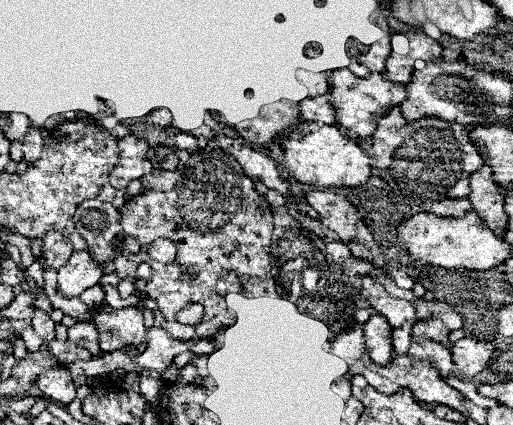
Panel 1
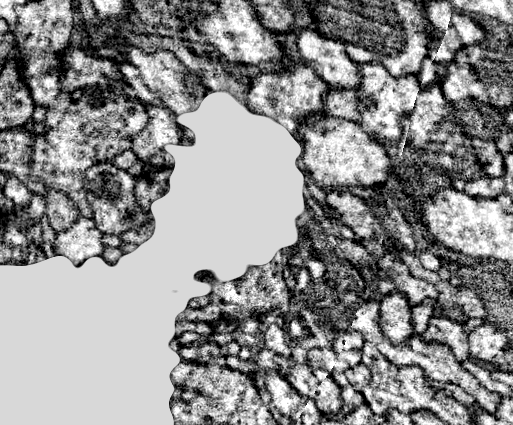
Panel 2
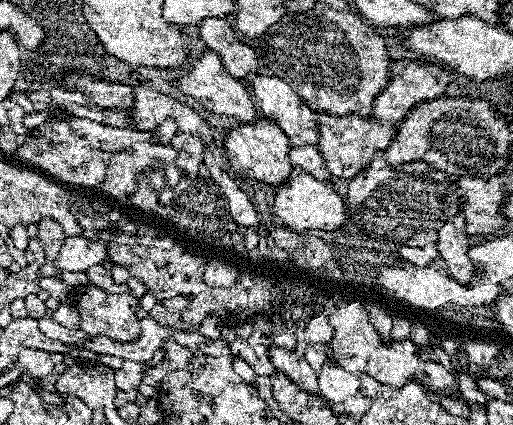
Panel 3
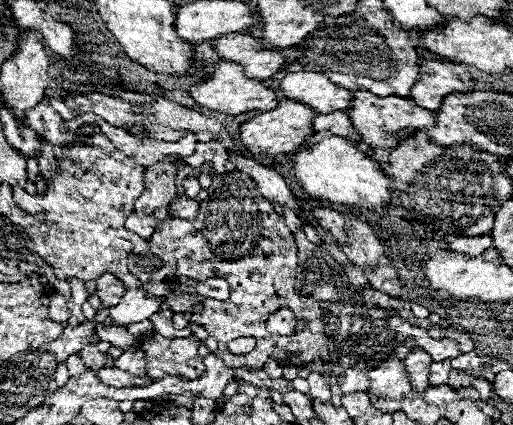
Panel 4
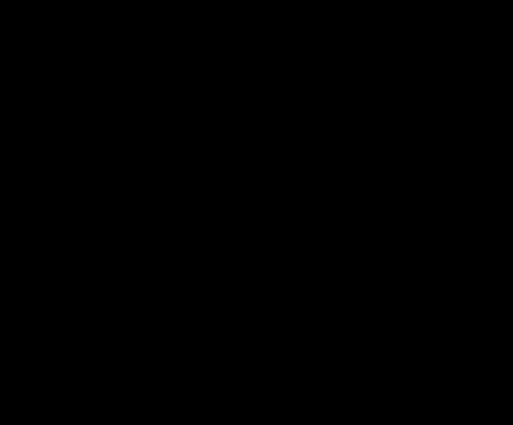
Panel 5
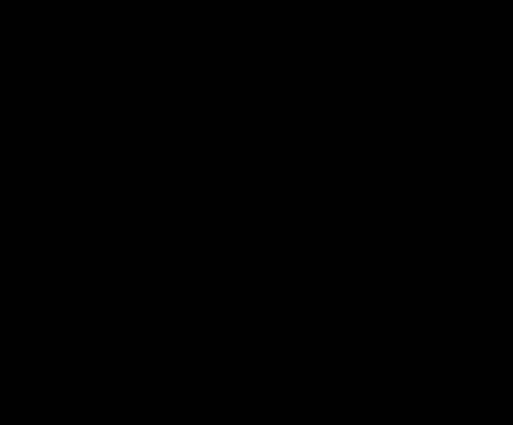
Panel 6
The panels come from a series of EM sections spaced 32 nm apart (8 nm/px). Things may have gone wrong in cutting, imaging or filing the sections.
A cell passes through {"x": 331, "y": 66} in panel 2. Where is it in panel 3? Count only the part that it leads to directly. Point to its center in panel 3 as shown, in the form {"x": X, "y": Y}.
{"x": 274, "y": 99}

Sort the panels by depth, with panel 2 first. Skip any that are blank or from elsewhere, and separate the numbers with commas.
2, 1, 4, 3

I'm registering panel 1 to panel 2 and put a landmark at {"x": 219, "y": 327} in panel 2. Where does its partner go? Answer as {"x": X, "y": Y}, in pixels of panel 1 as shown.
{"x": 216, "y": 343}

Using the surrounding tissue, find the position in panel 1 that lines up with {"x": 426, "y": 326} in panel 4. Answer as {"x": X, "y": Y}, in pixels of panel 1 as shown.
{"x": 411, "y": 300}

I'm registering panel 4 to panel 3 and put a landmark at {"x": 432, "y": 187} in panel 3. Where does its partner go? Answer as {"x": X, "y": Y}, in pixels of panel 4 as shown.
{"x": 487, "y": 170}

